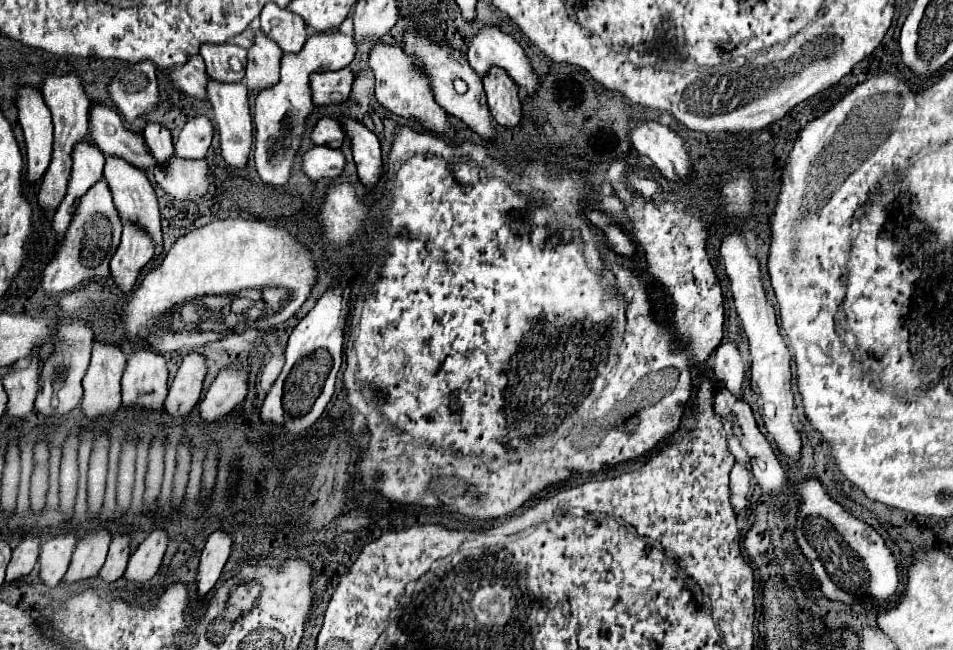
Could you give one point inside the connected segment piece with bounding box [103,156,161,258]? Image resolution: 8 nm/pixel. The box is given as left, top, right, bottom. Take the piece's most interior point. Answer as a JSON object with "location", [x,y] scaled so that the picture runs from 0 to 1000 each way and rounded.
{"location":[141,303]}

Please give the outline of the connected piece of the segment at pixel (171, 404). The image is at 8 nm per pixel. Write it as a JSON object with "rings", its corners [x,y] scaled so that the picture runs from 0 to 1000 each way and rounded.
{"rings":[[[200,542],[194,548],[173,615],[173,631],[177,640],[192,643],[205,628],[213,600],[215,572],[217,572],[217,563],[211,545]]]}

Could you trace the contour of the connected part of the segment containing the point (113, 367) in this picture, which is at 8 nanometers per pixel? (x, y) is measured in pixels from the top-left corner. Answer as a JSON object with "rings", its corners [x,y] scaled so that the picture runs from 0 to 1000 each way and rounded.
{"rings":[[[108,526],[98,529],[93,569],[87,582],[87,640],[98,646],[102,640],[119,640],[127,625],[127,578],[131,572],[133,548],[123,532]]]}

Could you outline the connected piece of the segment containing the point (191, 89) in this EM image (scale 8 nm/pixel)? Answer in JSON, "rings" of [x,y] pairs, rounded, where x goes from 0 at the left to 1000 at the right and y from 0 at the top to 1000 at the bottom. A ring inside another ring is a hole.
{"rings":[[[209,83],[200,86],[192,102],[179,105],[177,120],[184,135],[190,142],[205,148],[205,151],[215,151],[215,129],[217,129],[217,111],[213,102],[213,89]]]}

